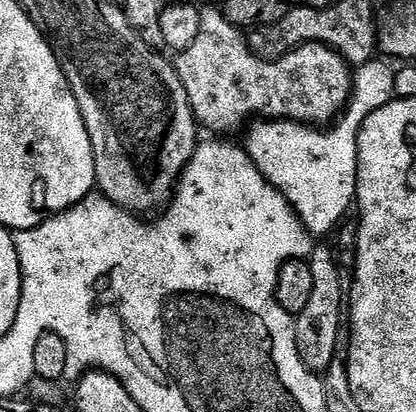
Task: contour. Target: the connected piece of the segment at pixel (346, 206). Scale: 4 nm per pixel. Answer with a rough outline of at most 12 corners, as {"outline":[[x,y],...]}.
{"outline":[[356,69],[332,126],[275,120],[244,151],[305,231],[328,237],[357,194],[359,130],[394,69]]}

